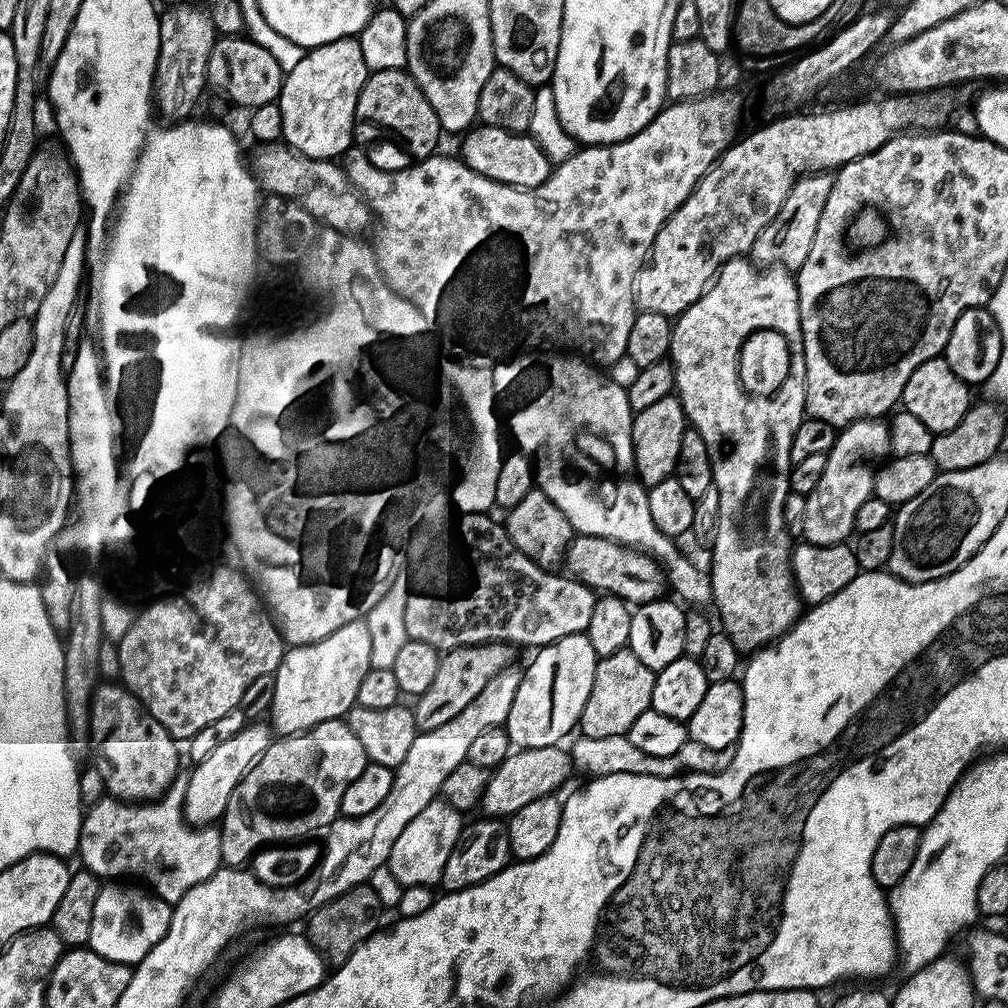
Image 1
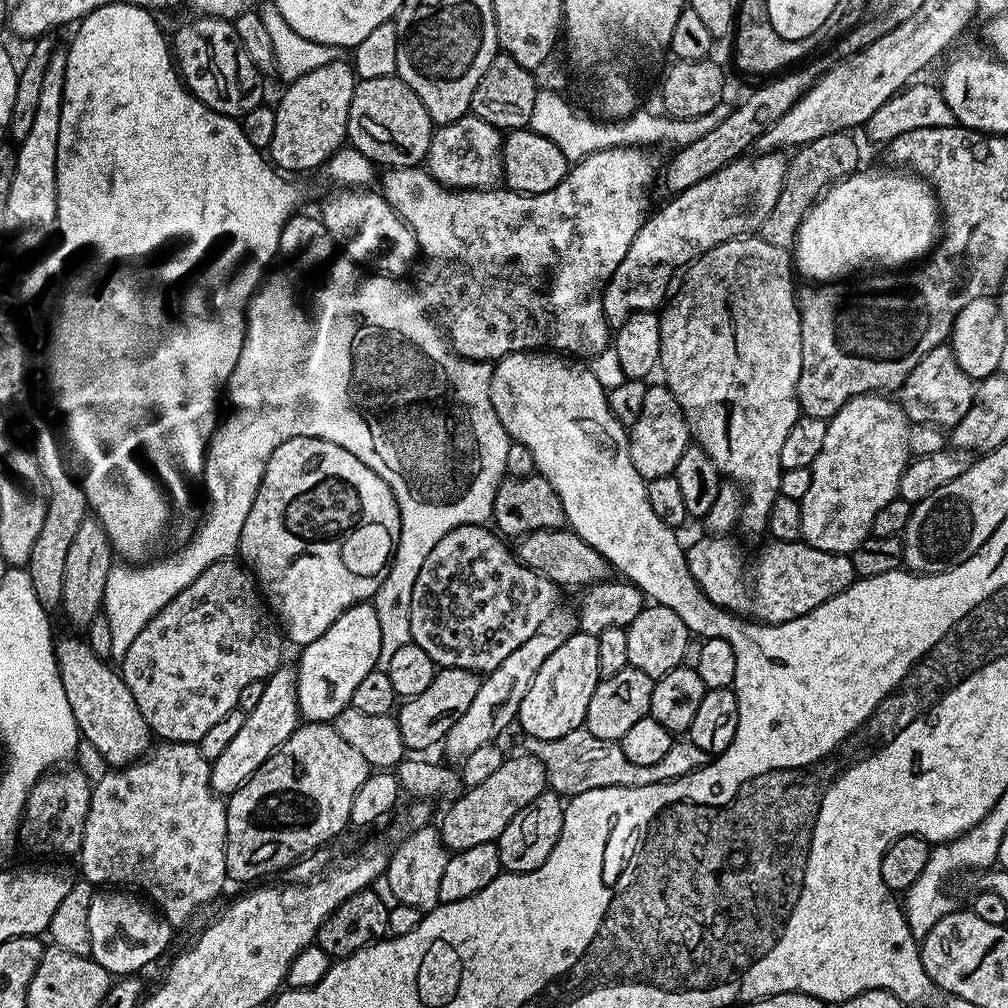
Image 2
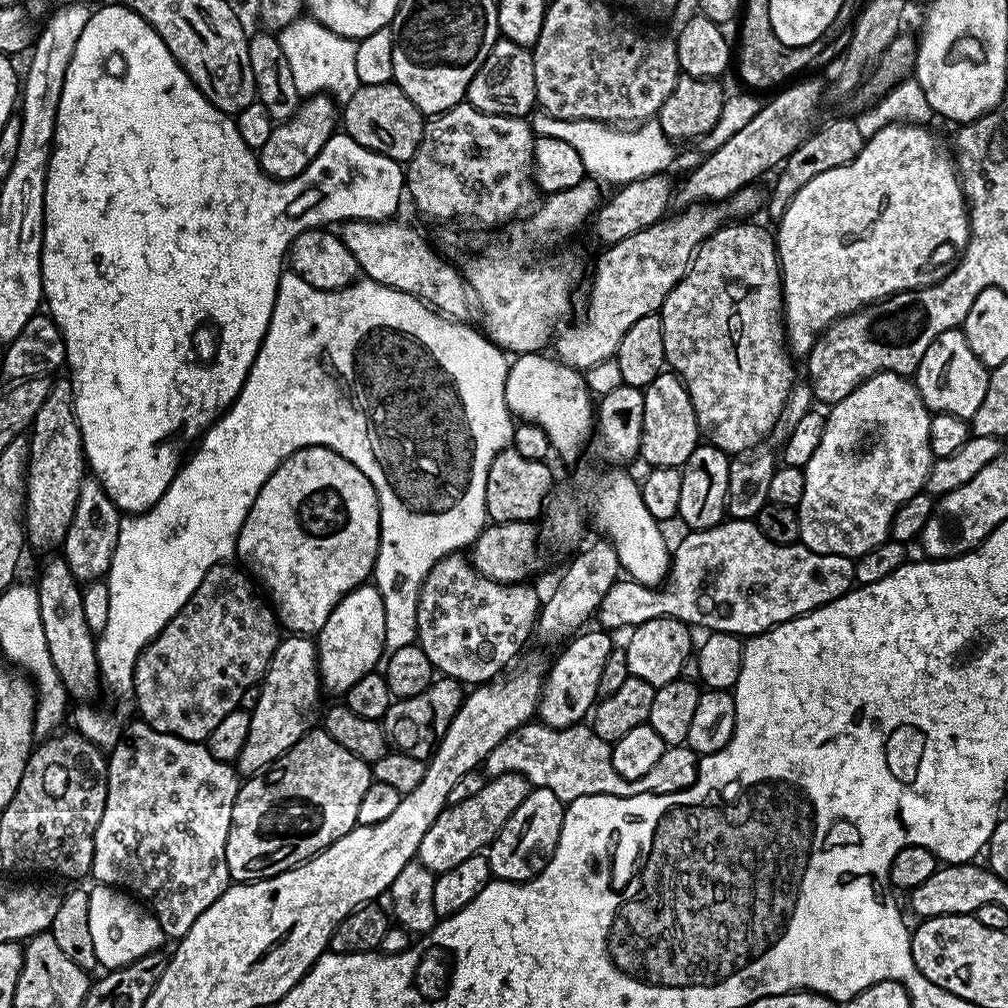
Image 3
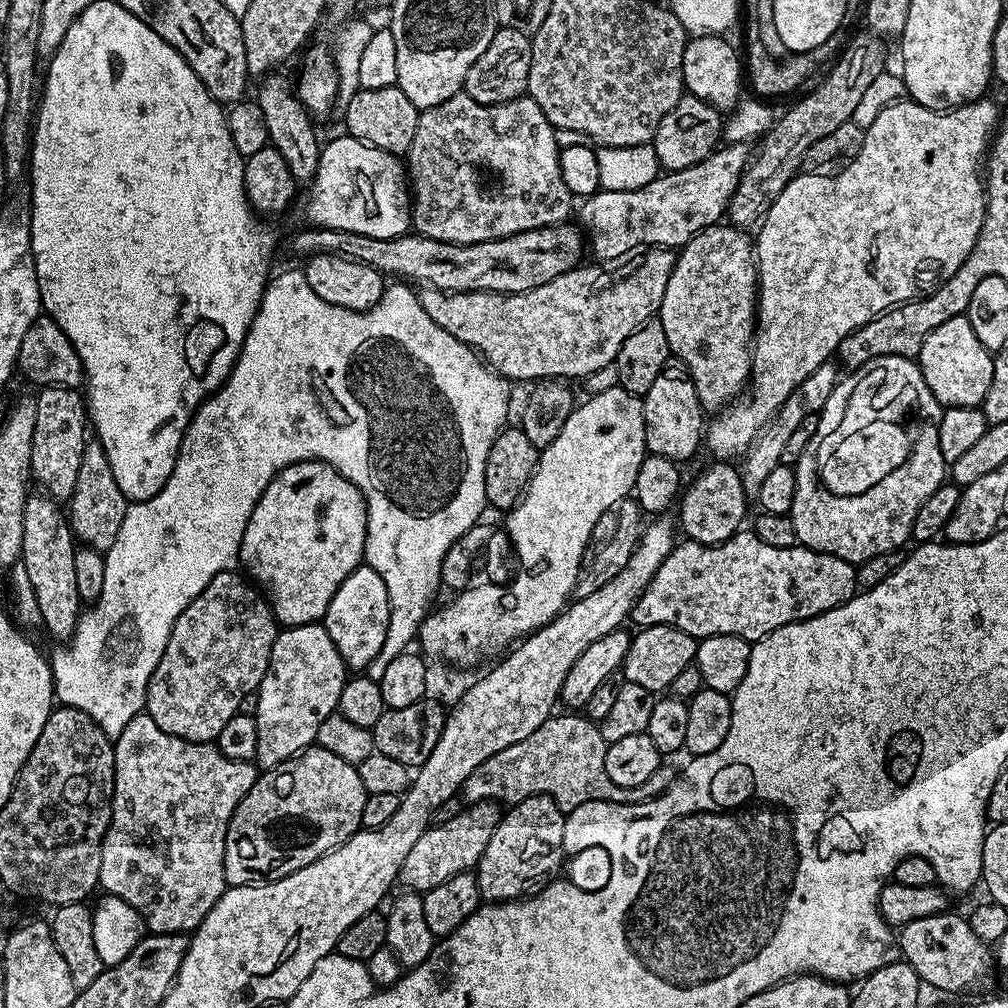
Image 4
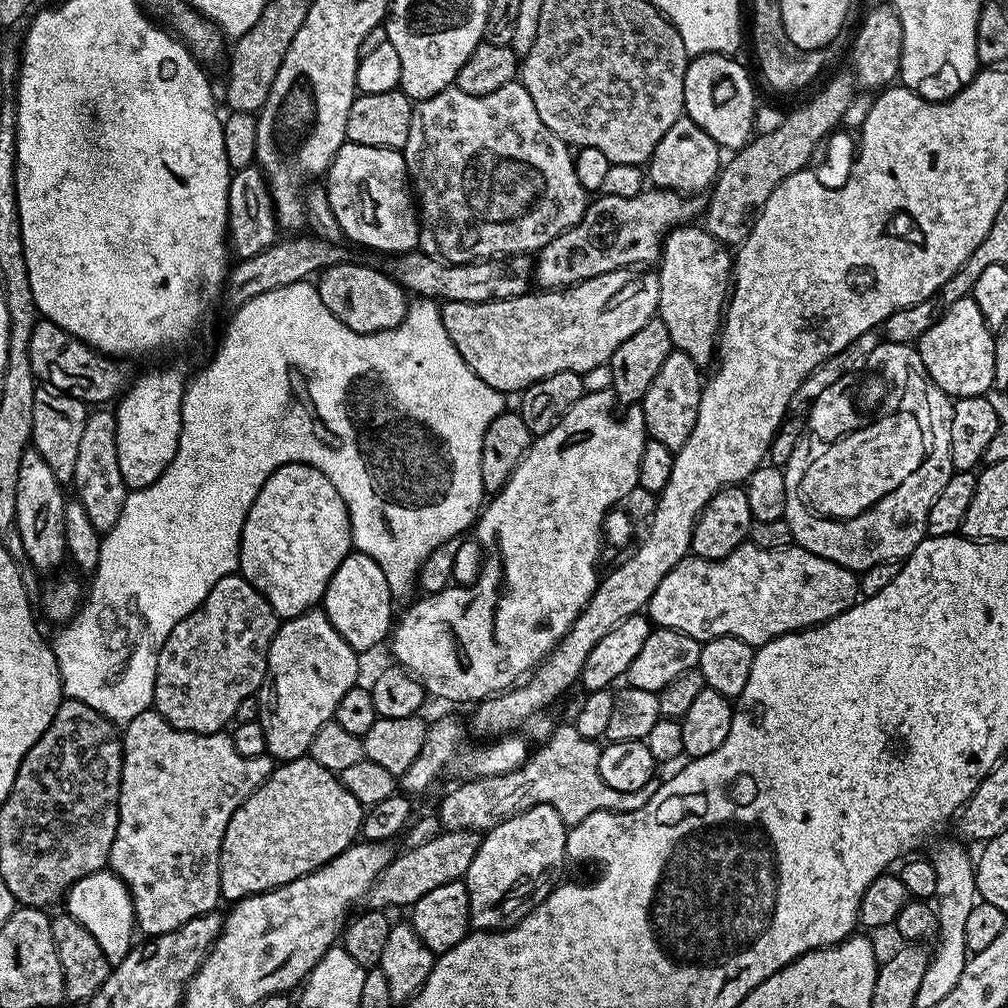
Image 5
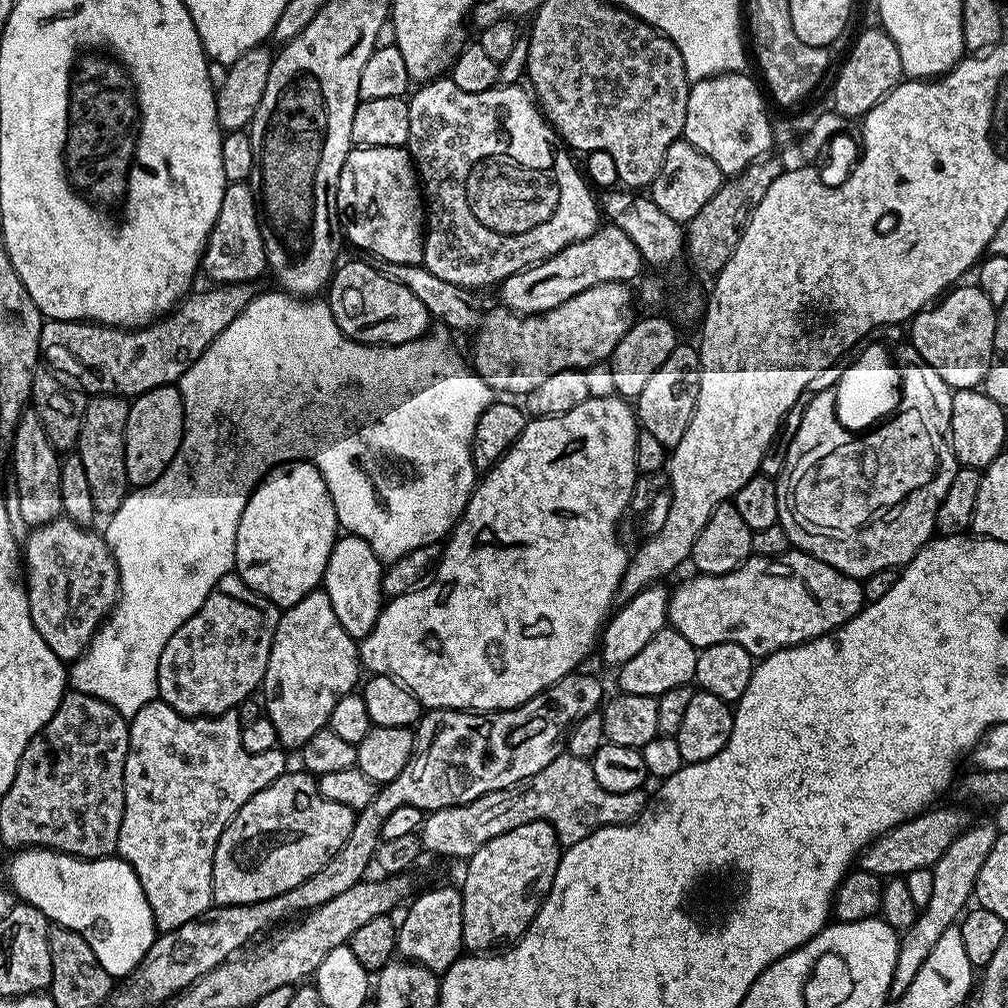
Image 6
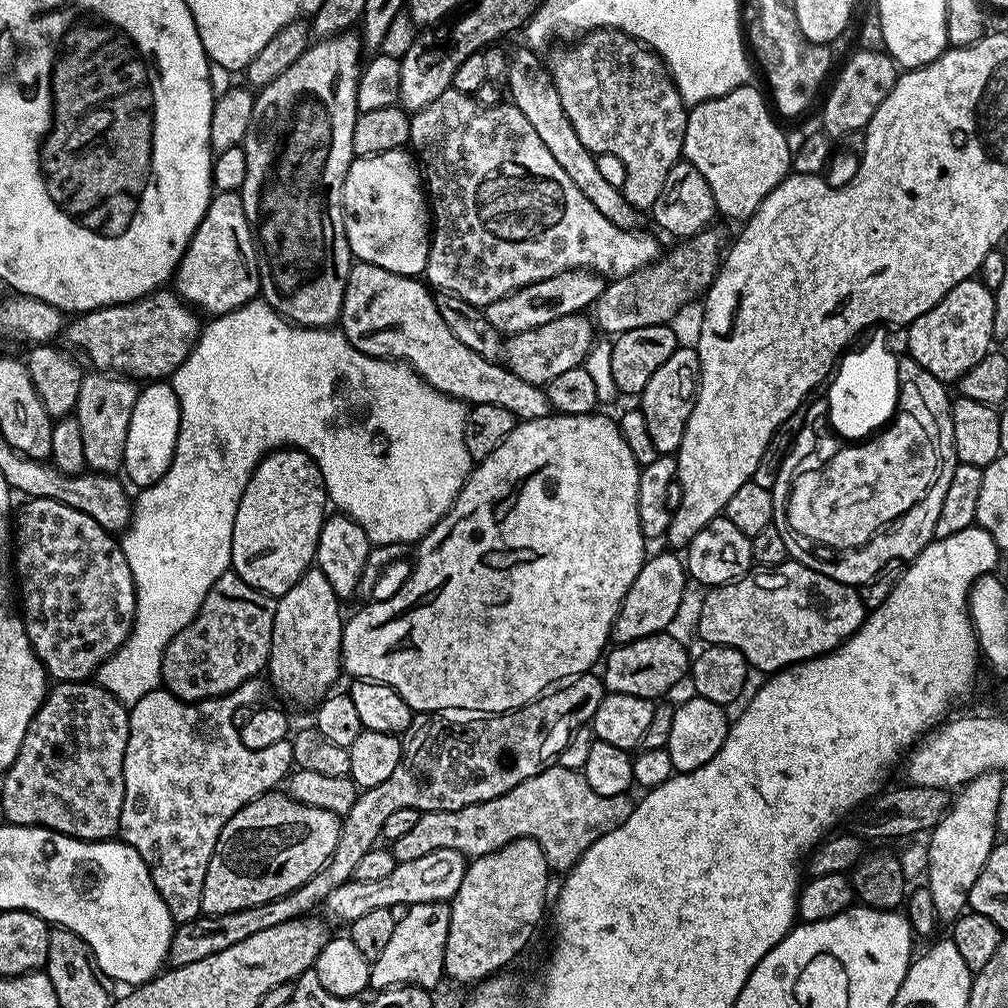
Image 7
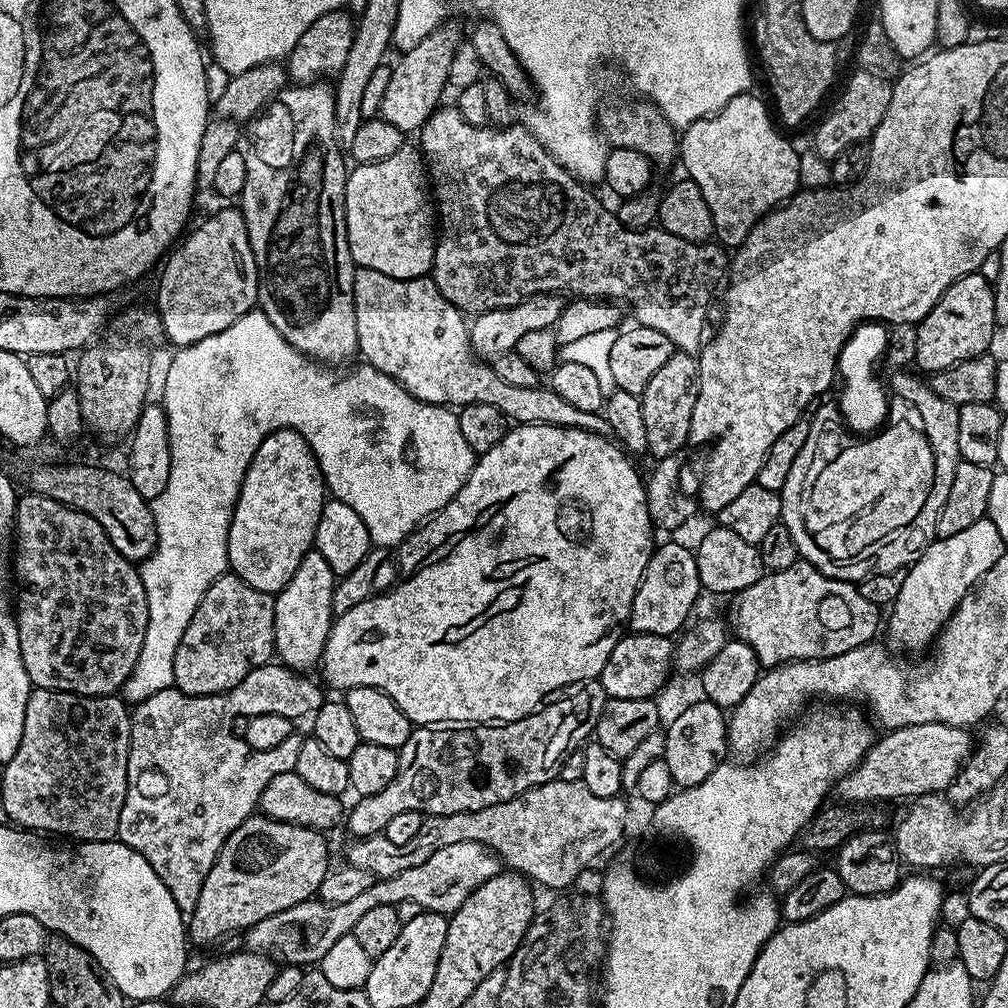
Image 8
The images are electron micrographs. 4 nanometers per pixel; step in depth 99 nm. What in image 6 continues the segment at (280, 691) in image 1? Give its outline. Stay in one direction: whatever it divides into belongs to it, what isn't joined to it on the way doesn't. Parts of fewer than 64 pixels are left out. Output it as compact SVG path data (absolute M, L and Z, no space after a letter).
M344 534L336 541L322 581L338 622L354 638L369 636L382 607L382 562L360 536Z

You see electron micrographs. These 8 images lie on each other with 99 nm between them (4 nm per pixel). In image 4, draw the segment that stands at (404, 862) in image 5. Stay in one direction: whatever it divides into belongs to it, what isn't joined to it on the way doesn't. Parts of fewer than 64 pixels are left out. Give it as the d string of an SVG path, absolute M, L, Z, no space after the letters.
M464 806L452 821L429 826L422 838L414 842L410 854L406 854L399 883L413 888L416 894L423 894L434 890L434 886L442 886L442 882L446 882L446 878L454 878L454 874L473 871L490 843L494 830L500 824L501 813L492 808L495 807Z

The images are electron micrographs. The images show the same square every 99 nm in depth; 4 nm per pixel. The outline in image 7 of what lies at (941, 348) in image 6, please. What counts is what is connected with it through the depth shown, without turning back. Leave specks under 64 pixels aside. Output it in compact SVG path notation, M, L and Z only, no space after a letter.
M973 278L958 282L926 314L907 325L909 346L907 355L913 356L915 367L924 368L941 382L959 381L972 368L982 362L994 344L993 289L987 288L983 280Z

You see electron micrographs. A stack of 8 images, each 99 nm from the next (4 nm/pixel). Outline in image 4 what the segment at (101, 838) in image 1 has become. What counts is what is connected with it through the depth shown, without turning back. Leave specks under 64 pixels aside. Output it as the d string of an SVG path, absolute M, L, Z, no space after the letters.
M142 711L134 718L130 718L130 726L126 726L126 730L122 730L122 734L114 742L114 747L116 749L114 754L116 781L114 782L114 794L112 795L112 821L108 824L102 842L99 887L104 888L103 891L107 895L122 898L122 902L130 902L130 906L134 906L134 910L138 910L144 917L144 927L149 933L185 932L185 934L191 934L202 922L202 918L206 918L206 914L210 914L214 902L218 902L218 898L222 898L224 893L226 887L224 883L226 830L238 802L242 802L242 798L246 798L250 786L254 786L258 775L257 765L250 760L226 758L221 754L215 743L199 744L166 734L166 730L162 730L158 726L158 722L154 722L154 718L148 716L147 711Z

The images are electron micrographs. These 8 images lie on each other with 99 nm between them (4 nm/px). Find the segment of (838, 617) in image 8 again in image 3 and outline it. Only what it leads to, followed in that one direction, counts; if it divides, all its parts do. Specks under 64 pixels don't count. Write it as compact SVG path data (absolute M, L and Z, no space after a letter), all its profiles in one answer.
M725 518L718 526L707 528L706 530L692 530L684 535L688 536L682 537L680 545L677 548L675 545L674 551L671 553L668 579L663 584L655 588L648 588L644 584L639 584L637 580L621 578L617 580L614 586L610 586L610 590L606 590L606 598L602 598L598 609L598 621L600 620L599 627L601 629L624 628L623 630L631 630L637 628L642 622L650 622L650 618L669 616L675 620L681 620L681 622L691 626L693 629L704 628L703 630L708 632L729 632L741 638L759 636L762 632L769 632L777 624L790 622L794 618L804 616L806 613L822 607L824 604L834 602L839 596L845 596L848 592L851 592L856 584L856 566L853 557L839 556L838 554L818 554L817 552L811 552L807 546L799 542L794 544L775 544L770 542L770 538L766 538L766 534L762 534L762 530L758 530L755 520Z

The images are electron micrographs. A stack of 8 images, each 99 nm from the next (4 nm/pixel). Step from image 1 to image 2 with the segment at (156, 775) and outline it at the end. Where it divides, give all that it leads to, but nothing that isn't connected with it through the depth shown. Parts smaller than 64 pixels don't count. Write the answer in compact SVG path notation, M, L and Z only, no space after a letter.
M68 636L55 641L58 670L65 686L66 699L77 720L80 735L94 751L100 752L102 759L113 769L119 770L136 763L149 751L154 737L148 729L130 686L121 678L119 671L112 668L87 644L76 636Z

